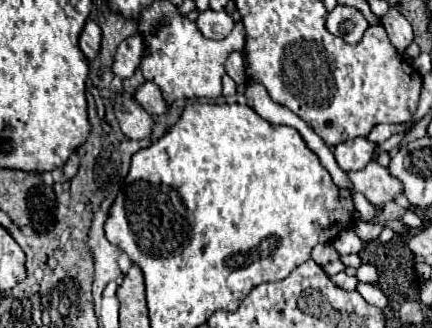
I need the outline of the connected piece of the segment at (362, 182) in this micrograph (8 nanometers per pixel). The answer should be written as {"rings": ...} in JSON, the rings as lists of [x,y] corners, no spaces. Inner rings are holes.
{"rings":[[[371,161],[361,171],[349,171],[347,175],[353,181],[353,189],[363,193],[365,199],[375,207],[383,207],[385,203],[393,201],[397,193],[403,191],[401,181],[391,177],[389,171],[377,161]]]}

